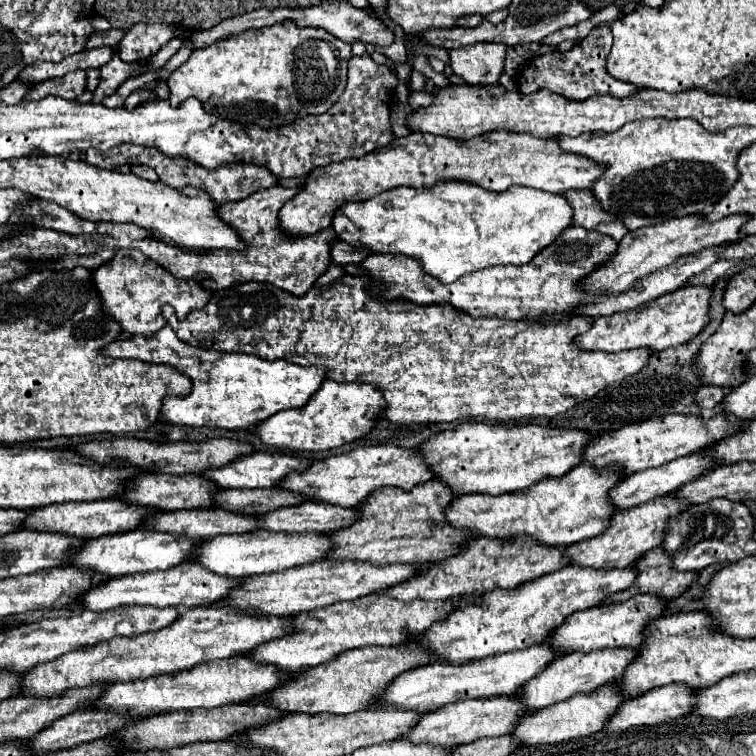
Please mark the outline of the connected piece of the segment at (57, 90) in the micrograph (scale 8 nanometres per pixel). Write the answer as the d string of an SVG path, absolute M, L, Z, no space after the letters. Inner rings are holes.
M75 70L61 78L49 78L45 82L35 84L25 100L39 100L39 98L45 98L47 94L75 100L85 90L87 90L87 70Z

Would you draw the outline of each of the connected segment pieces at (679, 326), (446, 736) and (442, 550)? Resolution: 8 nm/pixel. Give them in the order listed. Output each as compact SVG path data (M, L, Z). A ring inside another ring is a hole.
M685 286L671 294L665 294L663 298L657 298L655 302L647 302L647 306L637 306L635 310L623 310L611 316L593 318L593 326L583 336L575 336L573 344L581 350L621 352L633 348L649 348L653 352L661 352L671 346L685 344L701 332L701 328L709 322L709 300L709 286Z
M491 696L491 698L477 698L477 700L463 700L455 704L447 704L435 712L423 714L421 720L403 736L401 740L409 740L411 744L431 744L431 746L443 746L453 748L459 744L469 744L479 738L489 736L503 736L511 732L511 726L515 726L523 718L525 710L519 702L515 702L513 696Z
M435 480L415 486L411 492L399 488L379 488L357 508L359 522L353 522L347 526L347 530L335 530L335 534L327 534L327 538L335 542L335 550L327 554L327 560L359 560L373 566L389 566L423 564L449 558L465 540L471 538L447 526L443 508L449 506L451 500L451 490Z

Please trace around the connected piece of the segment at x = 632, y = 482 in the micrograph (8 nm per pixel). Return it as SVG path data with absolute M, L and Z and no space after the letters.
M695 452L691 456L685 456L685 458L679 458L679 460L671 460L659 468L649 468L649 470L643 470L639 474L631 474L629 478L621 480L615 488L609 490L609 502L613 508L617 510L625 510L625 508L635 508L635 506L641 506L649 500L655 500L659 496L667 496L671 492L675 492L681 484L685 482L691 482L691 478L699 478L703 476L707 470L713 468L713 462L709 458L709 454L705 452Z

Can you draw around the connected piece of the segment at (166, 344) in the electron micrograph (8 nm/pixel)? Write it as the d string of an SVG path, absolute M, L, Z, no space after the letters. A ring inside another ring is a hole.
M171 326L161 328L149 340L143 336L115 340L101 352L111 358L137 358L143 362L167 364L191 378L193 388L187 396L163 400L159 420L173 426L247 430L281 410L303 406L325 378L323 368L303 368L285 360L269 362L253 354L229 354L193 348L181 342L171 330Z

